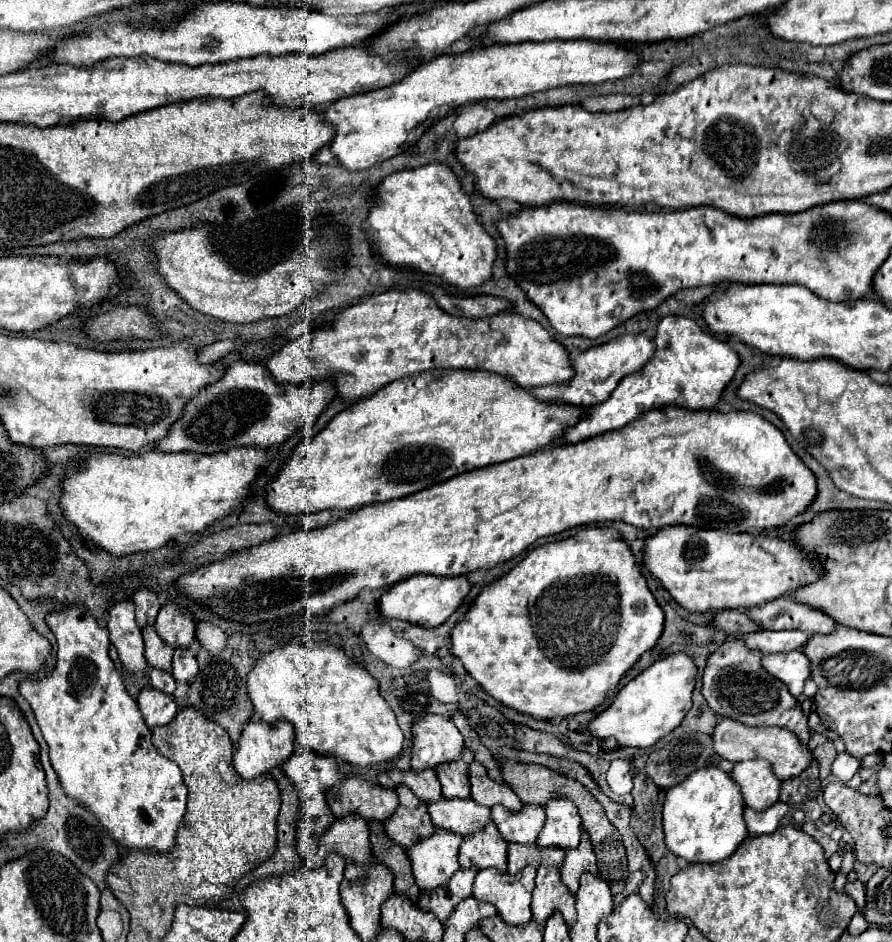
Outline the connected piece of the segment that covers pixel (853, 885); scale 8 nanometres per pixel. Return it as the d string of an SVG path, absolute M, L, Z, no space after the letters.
M848 882L846 886L844 886L844 892L856 902L856 906L858 906L858 910L860 912L864 912L864 906L866 906L866 890L864 890L864 884L862 882Z

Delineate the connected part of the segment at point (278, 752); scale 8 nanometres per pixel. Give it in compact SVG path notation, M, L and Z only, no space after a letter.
M264 722L246 724L238 748L234 752L234 768L244 780L254 780L262 774L268 774L270 770L282 766L292 756L294 742L296 734L292 724L264 724Z

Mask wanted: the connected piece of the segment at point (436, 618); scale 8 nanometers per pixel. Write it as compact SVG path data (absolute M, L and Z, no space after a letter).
M412 576L412 580L402 580L400 584L384 590L378 602L378 616L384 620L402 620L426 630L444 624L450 614L462 604L468 594L470 584L464 576L460 580L436 580L436 576Z

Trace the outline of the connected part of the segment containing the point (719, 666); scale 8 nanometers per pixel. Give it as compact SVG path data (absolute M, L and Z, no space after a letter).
M726 640L708 658L702 678L702 696L718 716L738 720L746 726L780 726L792 730L800 744L808 748L812 738L808 716L802 712L798 700L788 692L786 684L774 676L768 676L768 672L760 668L760 656L760 652L744 648L744 644L728 644Z

